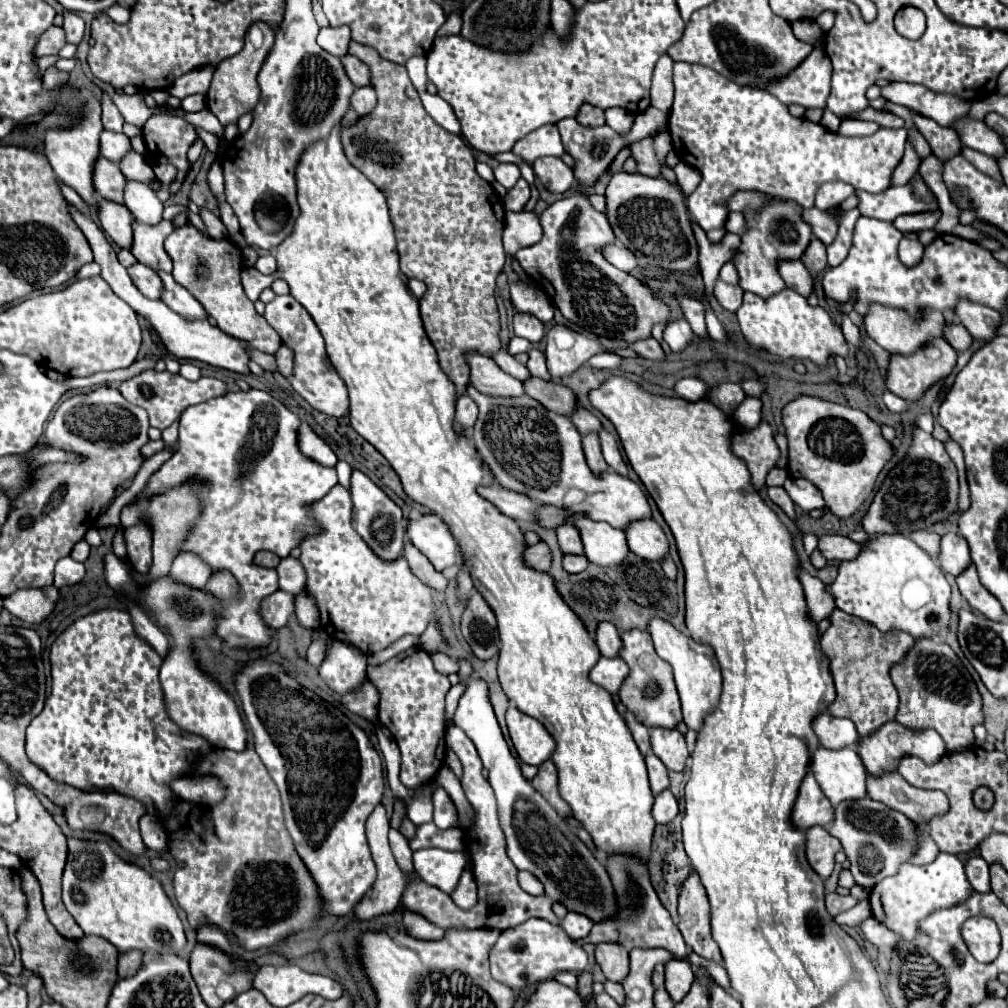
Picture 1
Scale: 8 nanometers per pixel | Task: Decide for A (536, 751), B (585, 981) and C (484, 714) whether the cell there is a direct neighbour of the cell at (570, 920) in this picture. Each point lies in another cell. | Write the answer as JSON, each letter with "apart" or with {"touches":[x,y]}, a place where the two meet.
{"A":"apart","B":"apart","C":{"touches":[583,914]}}

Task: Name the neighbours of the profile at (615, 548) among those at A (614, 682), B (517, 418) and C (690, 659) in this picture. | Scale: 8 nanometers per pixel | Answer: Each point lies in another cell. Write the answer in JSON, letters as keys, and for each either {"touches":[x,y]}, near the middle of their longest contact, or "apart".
{"A":"apart","B":{"touches":[605,522]},"C":"apart"}

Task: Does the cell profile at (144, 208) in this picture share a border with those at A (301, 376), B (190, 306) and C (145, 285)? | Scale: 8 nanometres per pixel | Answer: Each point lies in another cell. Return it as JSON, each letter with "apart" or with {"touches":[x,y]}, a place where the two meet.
{"A":"apart","B":"apart","C":"apart"}

